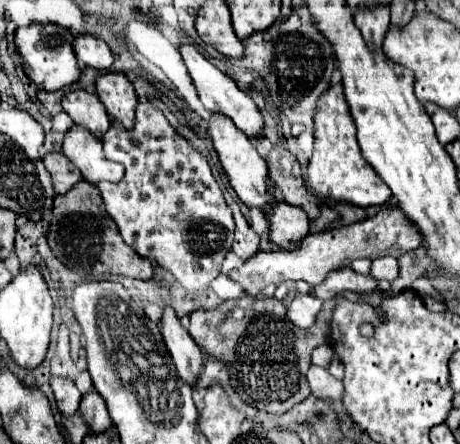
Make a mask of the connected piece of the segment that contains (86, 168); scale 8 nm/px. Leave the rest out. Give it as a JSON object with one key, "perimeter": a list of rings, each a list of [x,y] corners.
{"perimeter":[[[73,125],[63,139],[63,153],[67,159],[73,161],[73,165],[79,167],[83,179],[91,181],[93,185],[99,183],[101,179],[117,183],[125,169],[123,165],[109,161],[103,153],[101,139],[93,137],[87,129],[81,125]]]}

